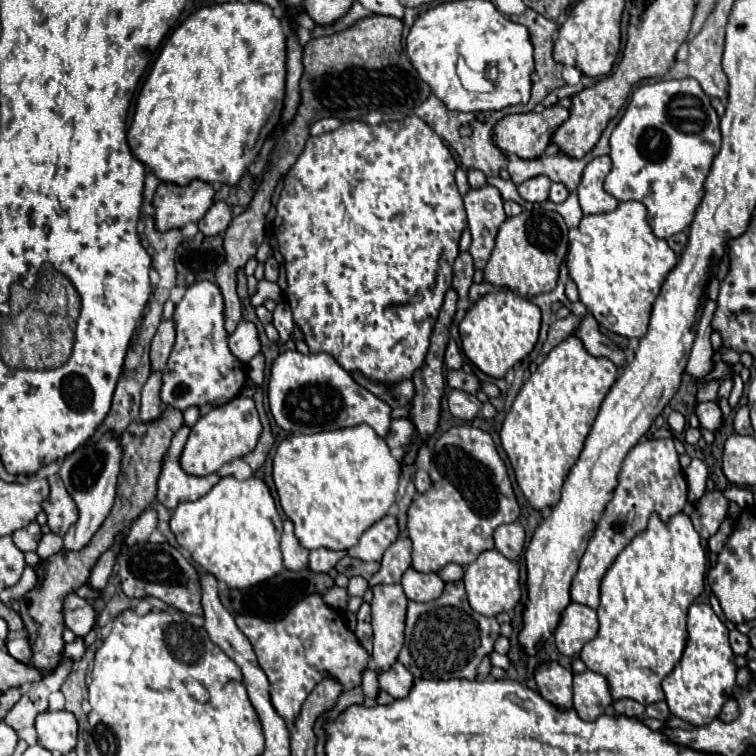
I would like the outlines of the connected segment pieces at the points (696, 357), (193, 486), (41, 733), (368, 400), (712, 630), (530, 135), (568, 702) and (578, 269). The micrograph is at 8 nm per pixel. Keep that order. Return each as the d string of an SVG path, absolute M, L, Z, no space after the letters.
M706 298L704 308L702 308L702 318L698 324L698 332L696 332L696 340L694 340L694 346L692 346L688 364L686 364L686 374L690 374L694 380L706 378L710 374L708 370L714 368L714 348L710 344L710 334L712 334L710 322L712 322L714 310L716 310L716 302Z
M182 426L174 438L172 444L162 460L162 470L158 476L158 500L168 508L174 510L180 502L186 500L196 500L200 496L204 496L218 480L218 474L210 474L210 476L192 476L188 472L182 470L180 466L180 454L184 450L186 438L190 434L190 428Z
M46 710L38 714L36 718L36 730L38 730L38 742L60 754L68 754L76 746L76 718L68 710Z
M296 350L282 352L274 364L272 364L272 374L270 374L270 384L268 384L268 400L270 400L270 412L276 420L276 424L282 430L288 430L292 434L314 434L320 430L338 430L338 428L348 428L348 426L358 426L358 424L368 424L376 430L378 436L386 436L390 430L392 422L392 408L376 398L370 390L360 386L330 354L300 354Z
M692 604L688 608L688 644L678 666L662 682L666 702L672 716L696 726L710 724L718 718L724 702L732 696L736 680L734 652L728 642L728 628L720 622L708 604Z
M558 104L540 114L528 112L504 116L494 128L496 146L500 146L506 156L516 154L520 158L538 158L550 144L556 128L568 120L568 116L570 110Z
M542 662L536 672L534 680L542 698L560 706L560 710L572 708L572 672L560 666L558 662Z
M620 202L614 212L584 216L580 222L580 232L586 234L590 242L572 242L566 258L570 278L576 282L580 292L580 302L594 314L594 318L606 330L620 334L624 338L642 338L648 330L652 304L660 292L660 286L678 262L674 250L666 244L666 240L654 236L646 218L646 206L642 202Z

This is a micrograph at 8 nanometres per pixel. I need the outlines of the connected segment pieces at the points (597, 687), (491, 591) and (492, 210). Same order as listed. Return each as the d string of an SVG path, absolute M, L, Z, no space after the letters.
M592 670L574 674L574 710L582 720L596 720L608 712L612 696L608 694L608 682L602 674Z
M486 550L478 556L478 560L474 560L470 566L466 566L464 584L466 584L470 606L484 616L498 616L500 612L510 612L516 608L516 604L522 598L518 564L514 564L512 560L502 556L498 550Z
M494 186L472 188L464 196L464 206L468 214L468 226L472 232L470 254L474 258L474 266L482 270L492 254L498 228L506 220L502 196Z

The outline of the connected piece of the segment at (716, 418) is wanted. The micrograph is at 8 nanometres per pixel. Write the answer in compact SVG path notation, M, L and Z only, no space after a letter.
M702 402L696 406L696 416L702 424L702 428L712 430L712 432L720 432L722 428L722 410L716 402Z

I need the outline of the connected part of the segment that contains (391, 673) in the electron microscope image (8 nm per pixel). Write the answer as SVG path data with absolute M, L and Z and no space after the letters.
M396 662L384 674L378 674L378 680L380 680L380 688L396 700L406 698L412 684L414 684L414 676L400 662Z

